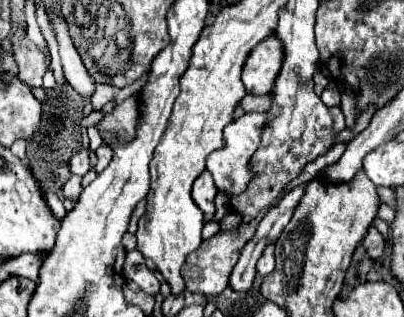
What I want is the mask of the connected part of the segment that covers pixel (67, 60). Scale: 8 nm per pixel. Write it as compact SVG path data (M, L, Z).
M62 17L56 19L56 39L60 45L60 59L62 59L62 69L64 69L64 77L66 81L82 95L82 97L90 97L94 93L94 81L88 75L70 35L68 35L68 27L64 23Z

